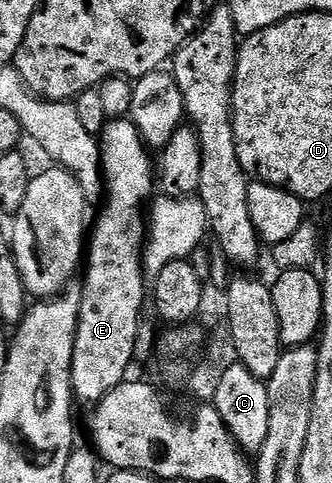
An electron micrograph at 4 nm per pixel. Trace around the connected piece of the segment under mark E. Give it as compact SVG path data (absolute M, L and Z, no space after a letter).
M129 118L108 122L99 136L99 145L103 190L107 197L87 238L87 257L83 262L85 286L80 287L81 311L71 368L74 399L88 404L103 400L107 392L126 381L125 373L135 362L137 333L143 321L141 309L145 302L147 306L147 275L143 265L147 218L144 213L141 215L141 209L155 194L154 159L153 162L149 159L151 151Z

